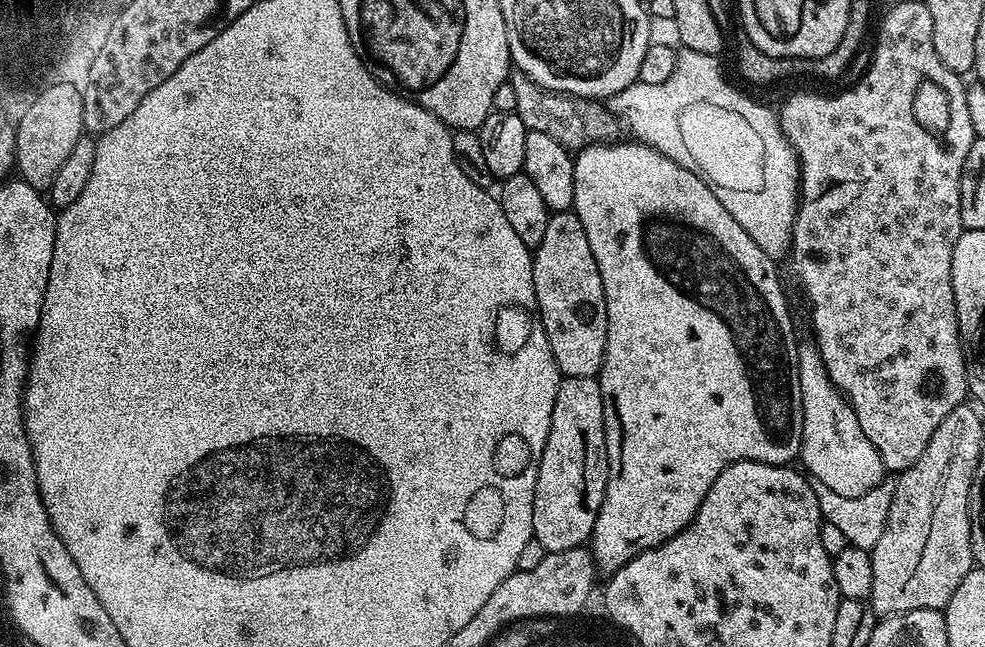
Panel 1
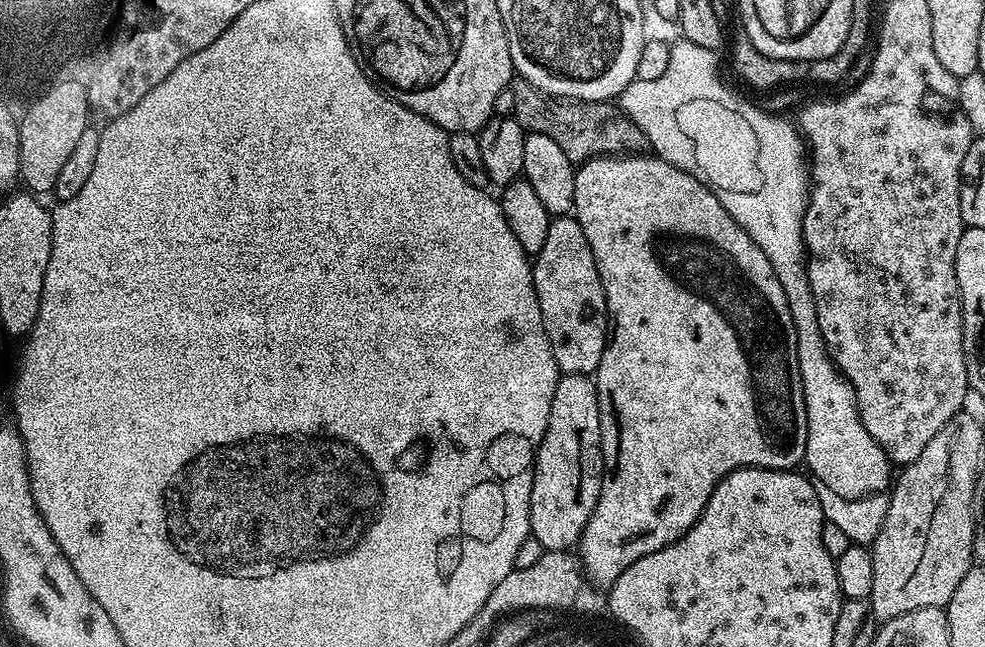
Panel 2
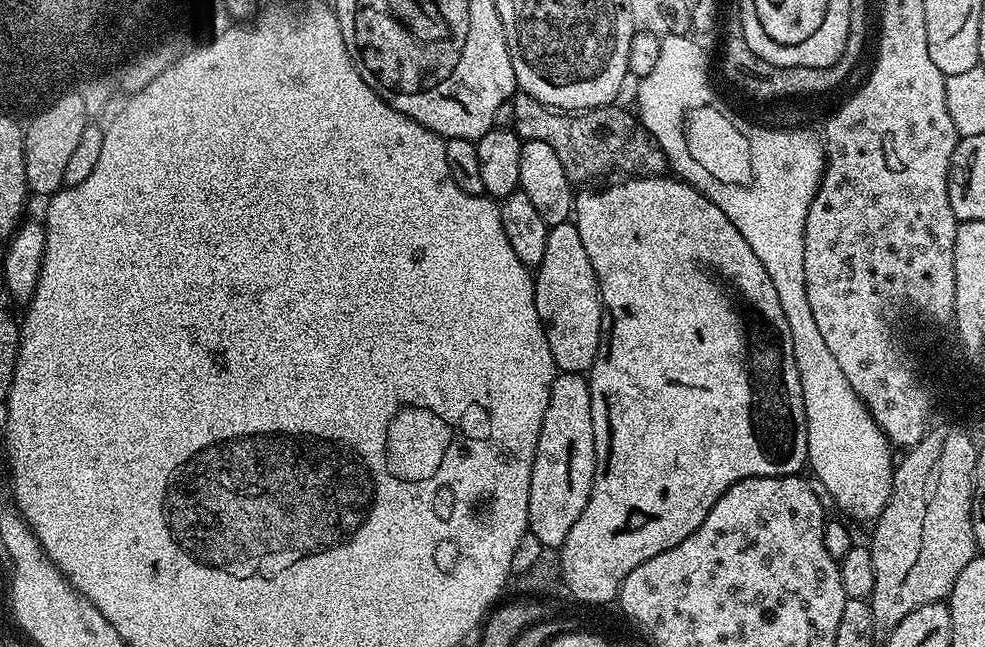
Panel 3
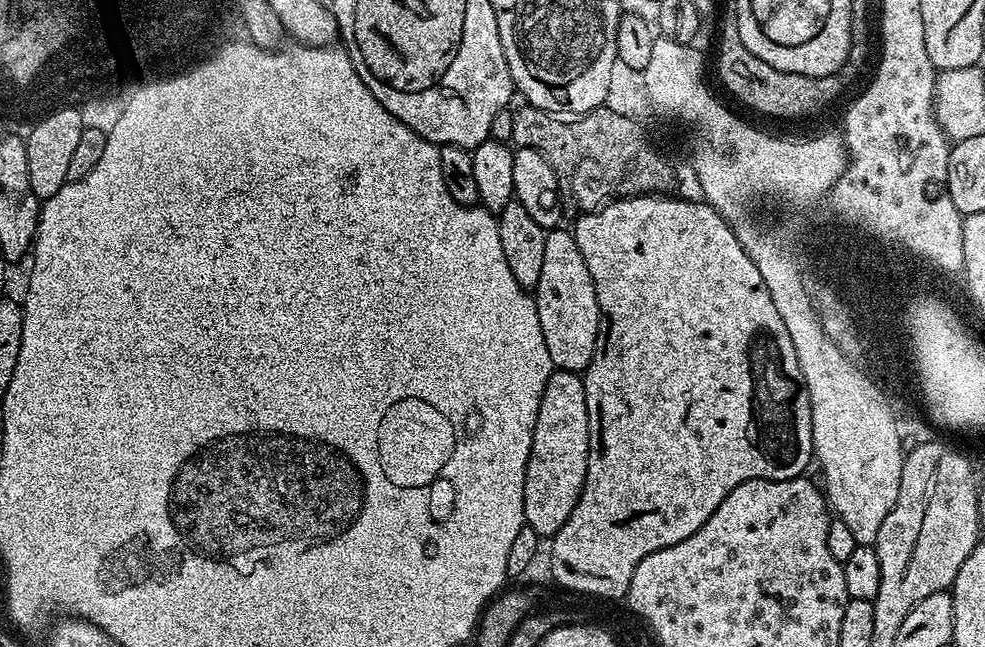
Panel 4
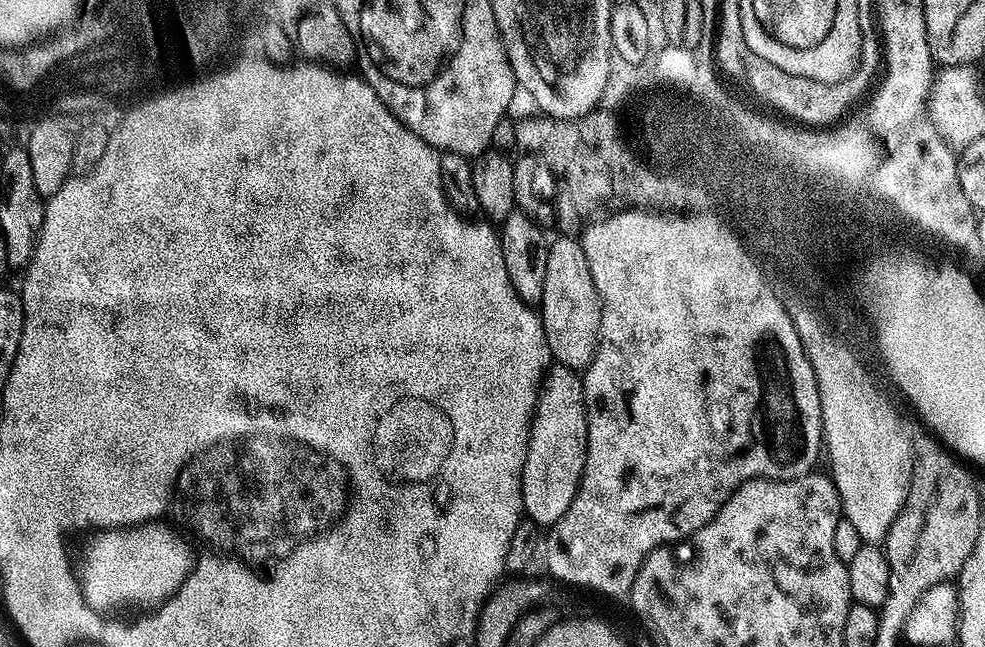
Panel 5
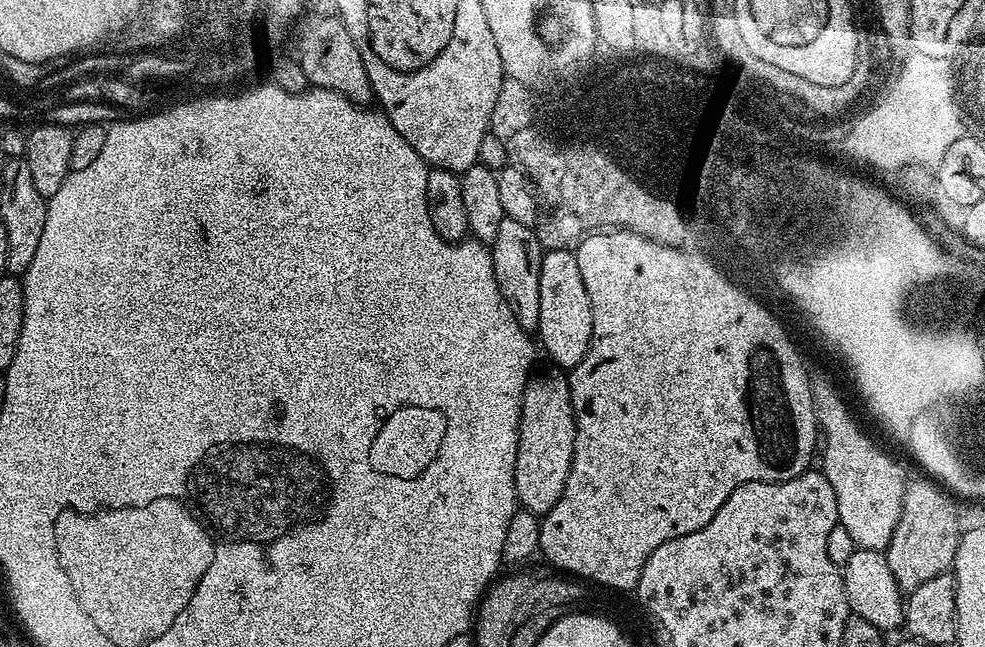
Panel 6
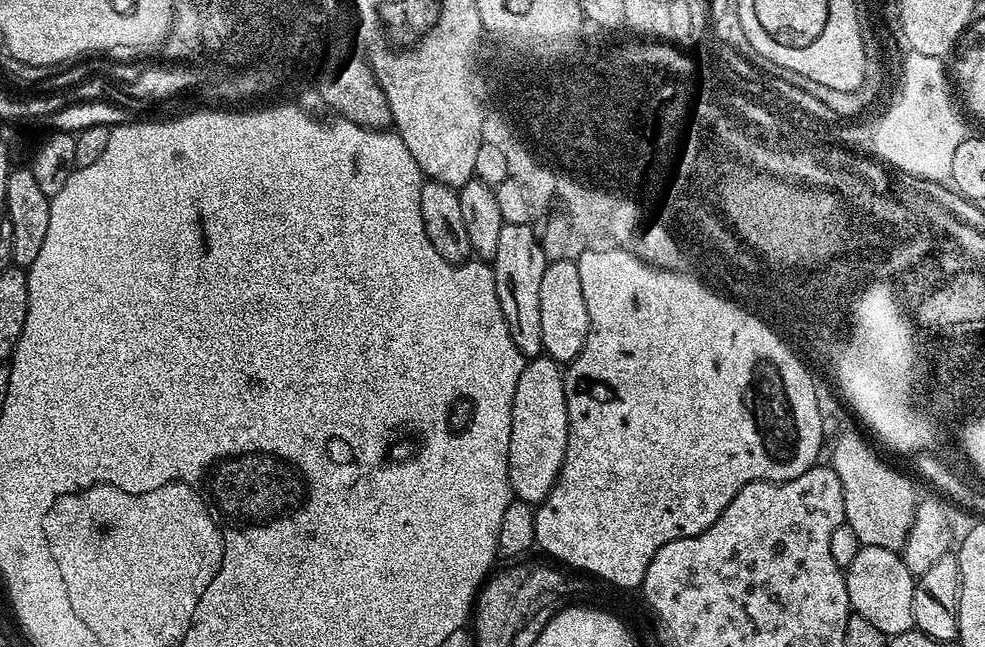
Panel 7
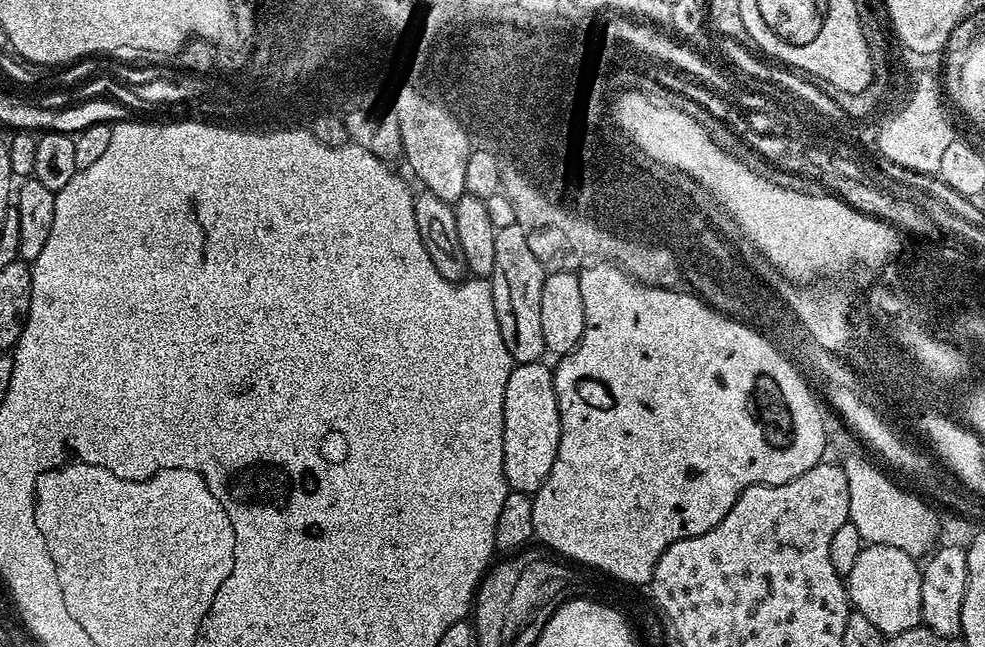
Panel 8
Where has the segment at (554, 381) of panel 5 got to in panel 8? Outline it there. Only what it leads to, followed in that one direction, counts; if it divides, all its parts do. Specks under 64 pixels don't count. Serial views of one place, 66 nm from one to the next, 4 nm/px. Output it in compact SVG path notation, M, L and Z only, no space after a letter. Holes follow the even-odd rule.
M535 360L516 364L506 381L504 421L502 422L502 462L509 489L513 492L535 494L546 482L550 466L558 454L560 415L554 390L553 369Z

